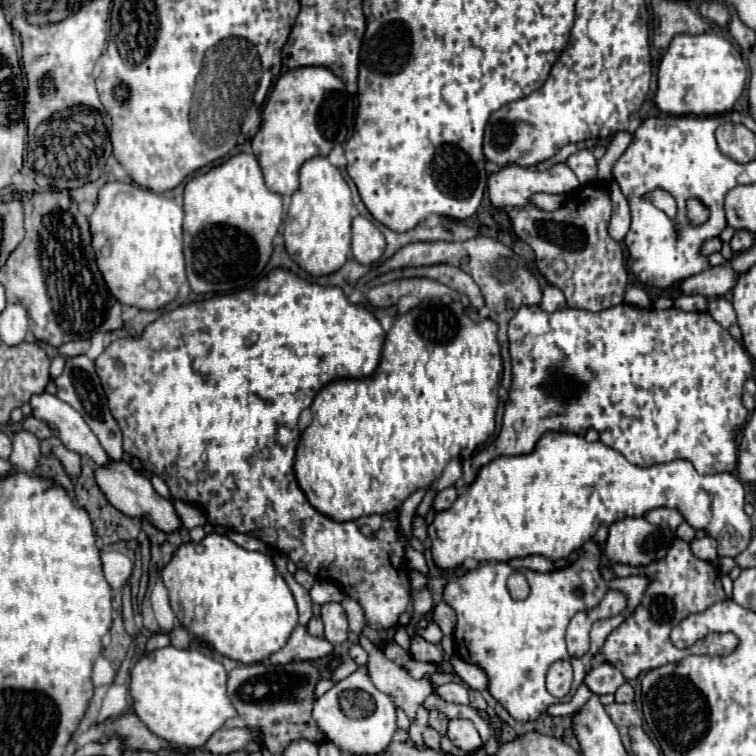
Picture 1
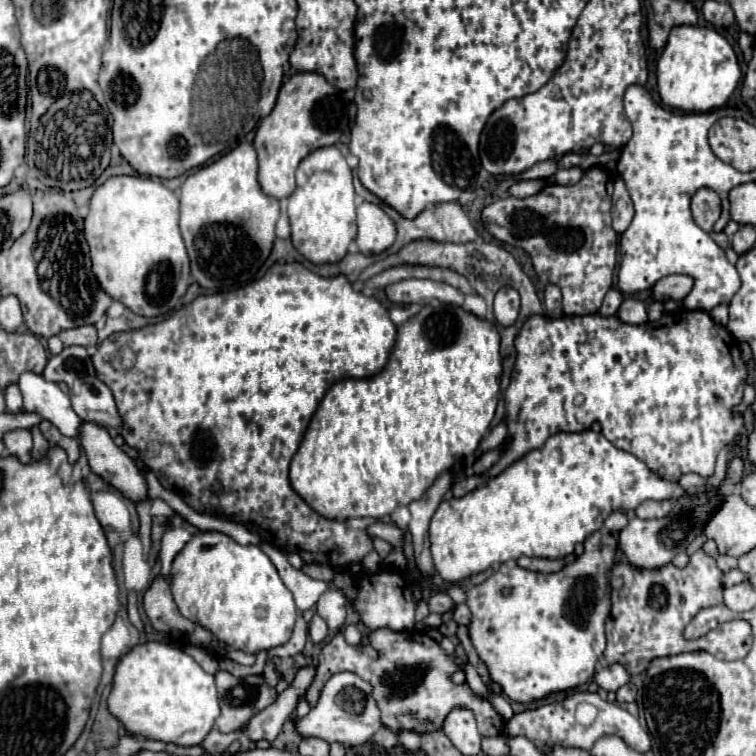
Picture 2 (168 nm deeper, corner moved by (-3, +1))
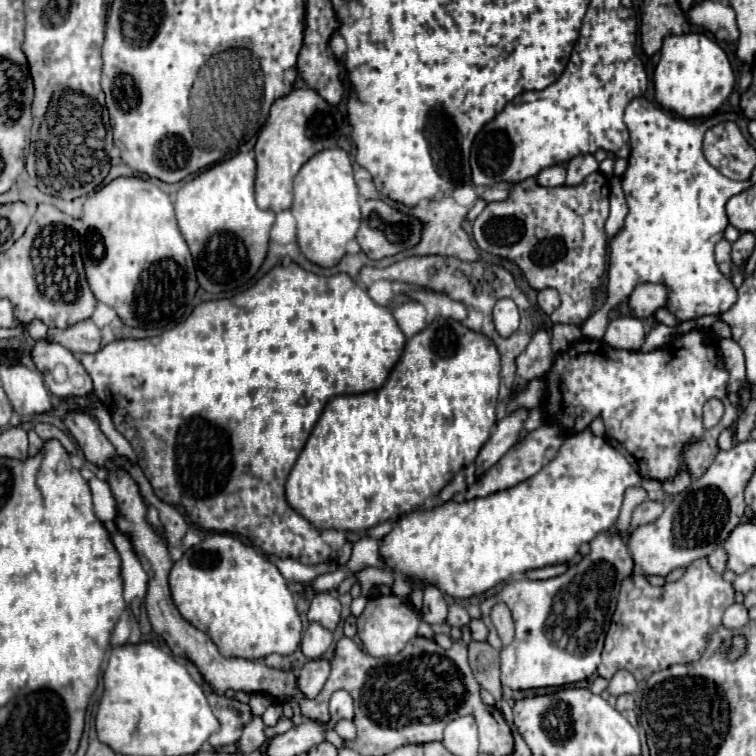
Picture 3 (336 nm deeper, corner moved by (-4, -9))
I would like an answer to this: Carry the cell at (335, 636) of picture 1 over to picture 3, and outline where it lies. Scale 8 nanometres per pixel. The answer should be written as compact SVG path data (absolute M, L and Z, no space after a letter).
M320 592L310 602L308 620L318 622L324 628L328 628L330 632L334 632L342 620L342 604L330 592Z

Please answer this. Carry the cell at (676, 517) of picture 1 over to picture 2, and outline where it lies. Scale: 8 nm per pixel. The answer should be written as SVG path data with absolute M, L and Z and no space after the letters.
M647 500L635 508L635 516L639 516L639 518L663 518L669 514L669 510L671 510L669 500L659 500L659 502Z

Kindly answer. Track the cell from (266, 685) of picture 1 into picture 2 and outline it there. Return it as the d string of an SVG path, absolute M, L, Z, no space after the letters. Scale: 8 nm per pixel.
M217 672L215 676L221 716L215 726L219 732L233 732L243 726L245 720L275 702L277 692L269 688L263 676L235 678L229 672Z

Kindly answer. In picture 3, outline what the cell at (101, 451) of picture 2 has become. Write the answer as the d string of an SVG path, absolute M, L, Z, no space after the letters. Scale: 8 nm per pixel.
M70 412L64 420L68 432L78 442L80 450L84 452L86 460L98 468L104 468L106 462L116 458L116 448L110 440L102 434L98 422L88 412Z

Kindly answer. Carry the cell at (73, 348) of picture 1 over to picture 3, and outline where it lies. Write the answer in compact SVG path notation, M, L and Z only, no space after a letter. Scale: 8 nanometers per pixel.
M92 320L78 322L70 328L50 328L48 330L48 340L62 344L68 348L74 356L84 356L84 354L94 354L100 350L100 330L94 326Z

